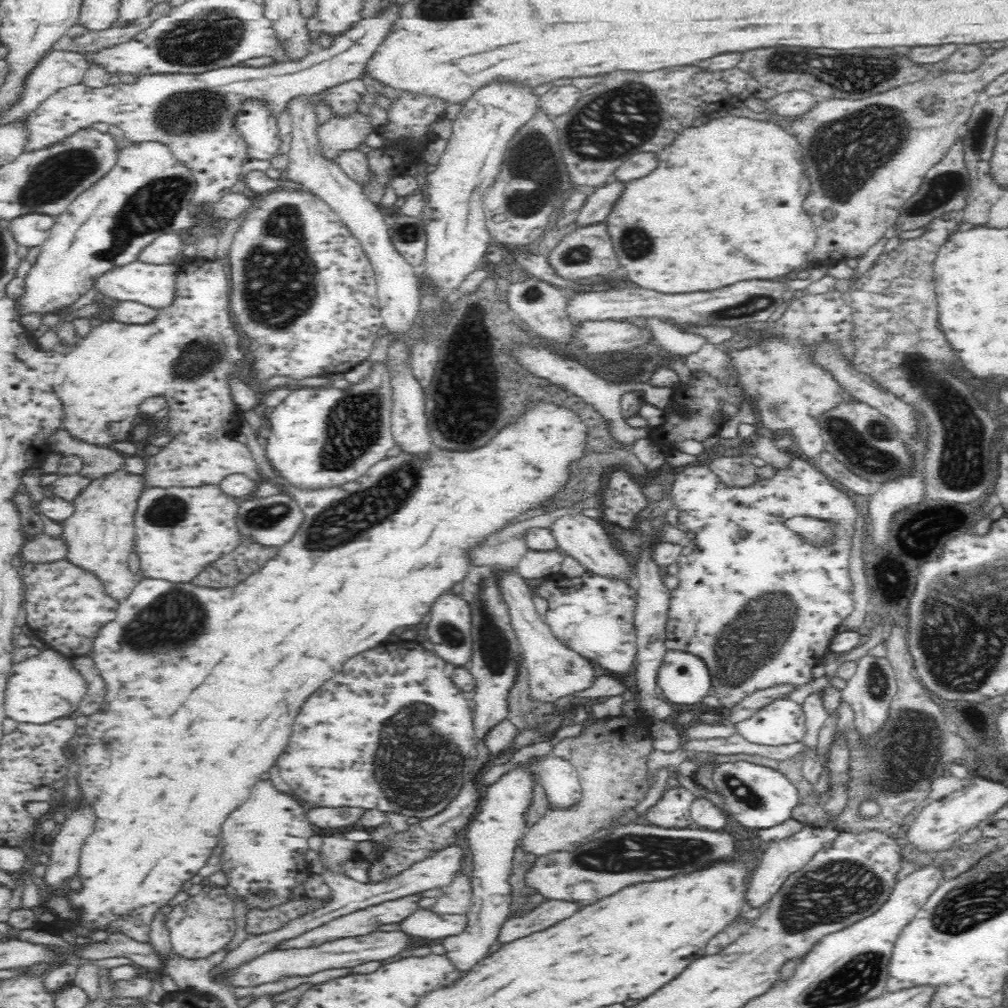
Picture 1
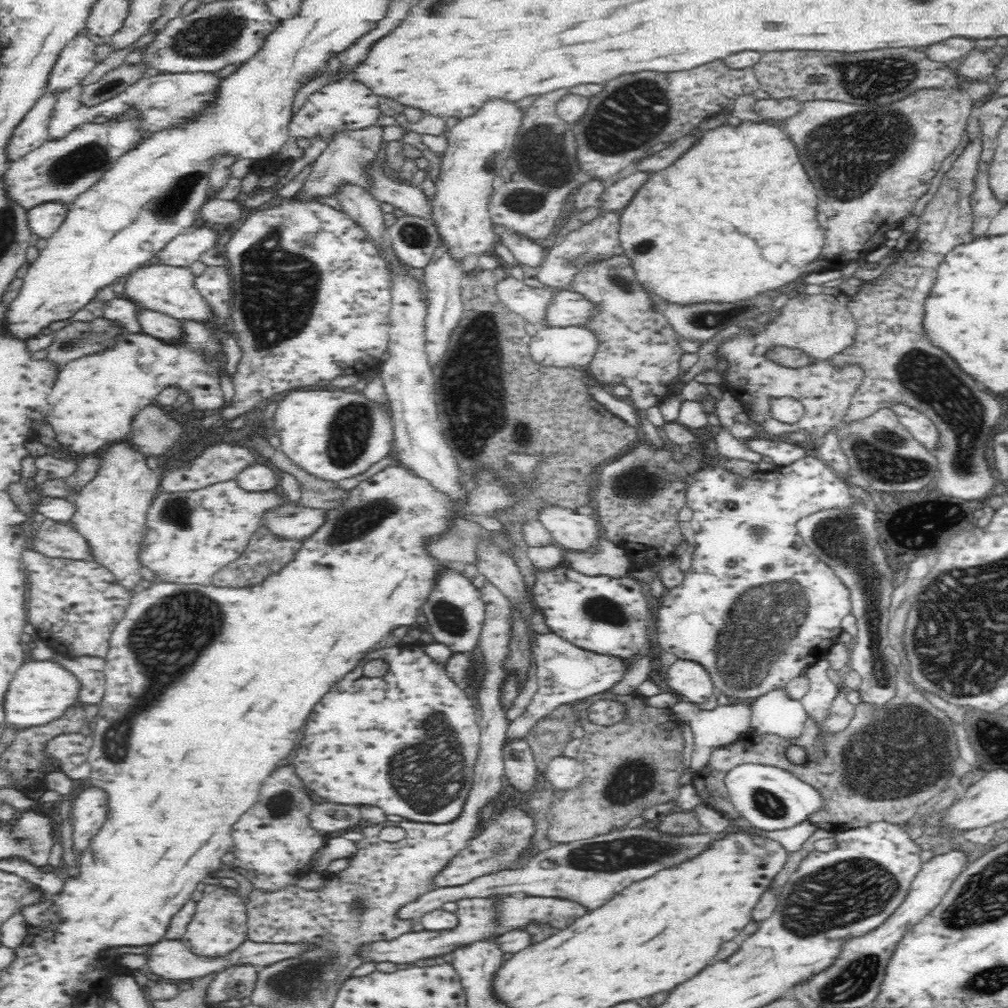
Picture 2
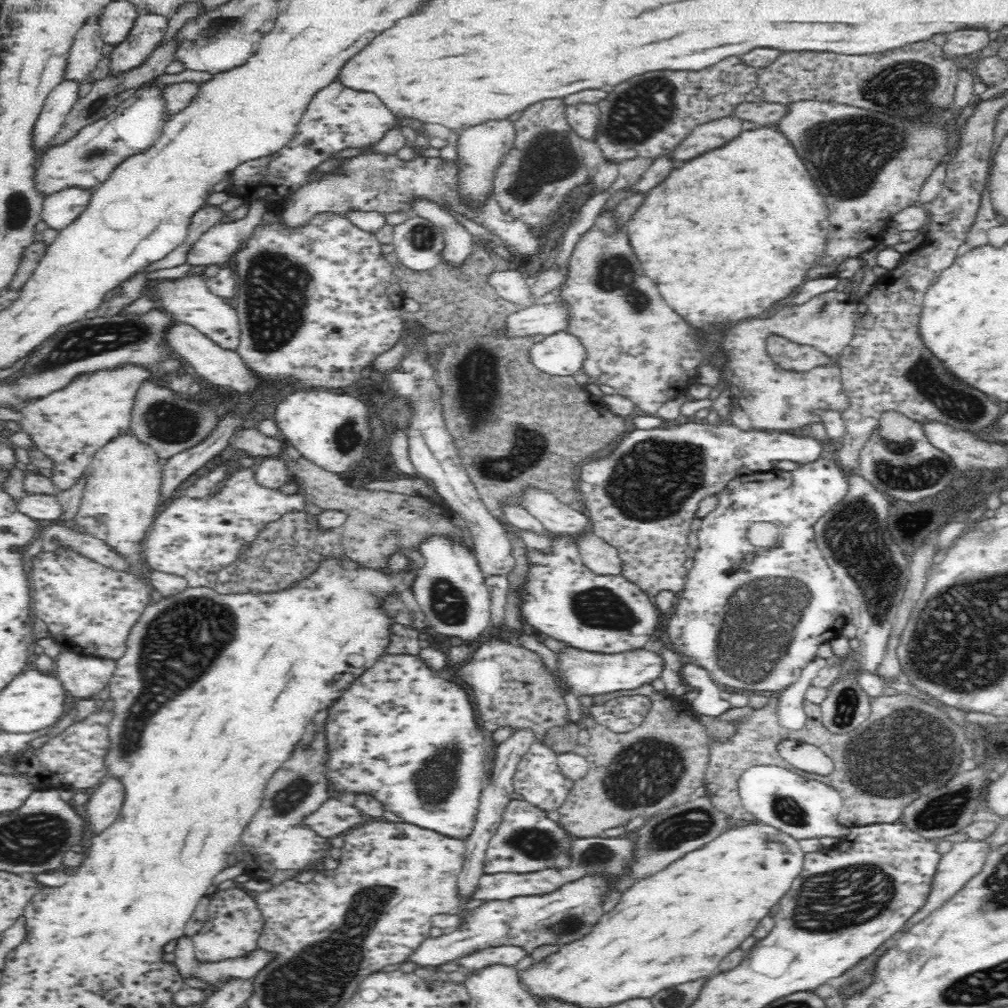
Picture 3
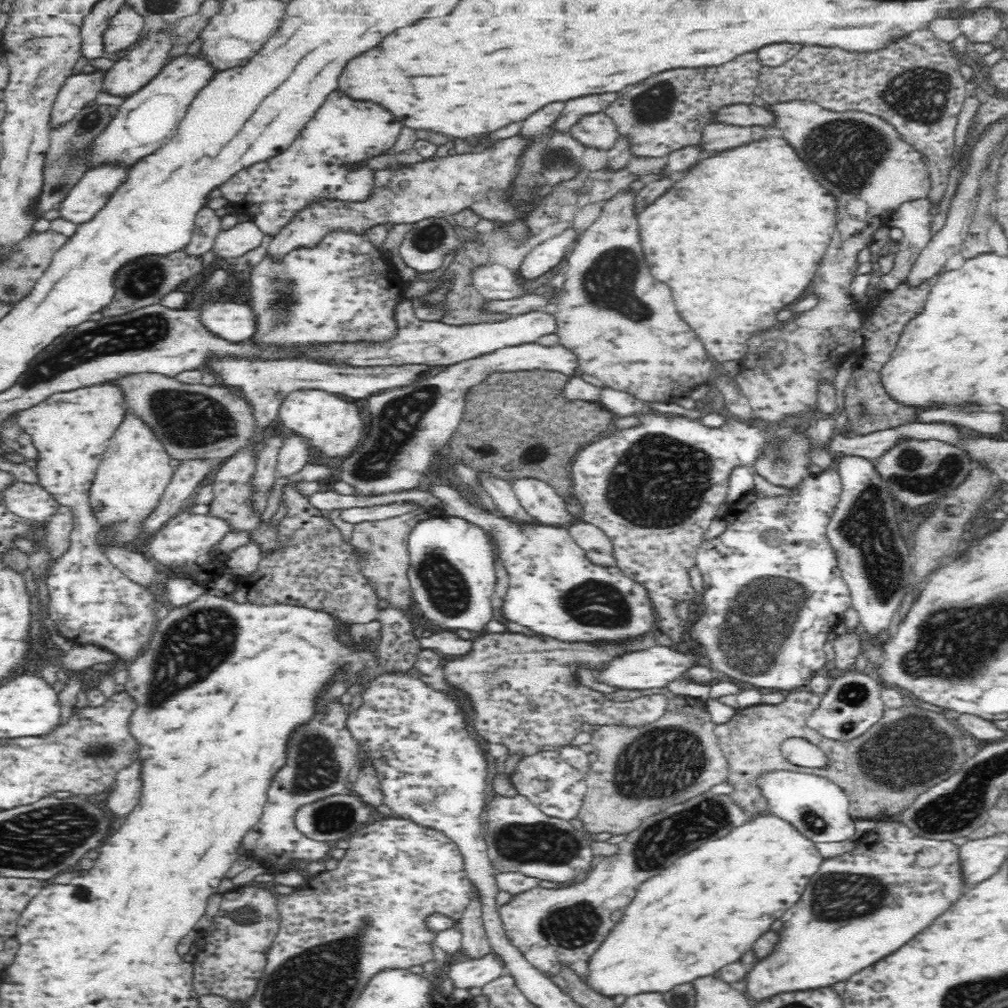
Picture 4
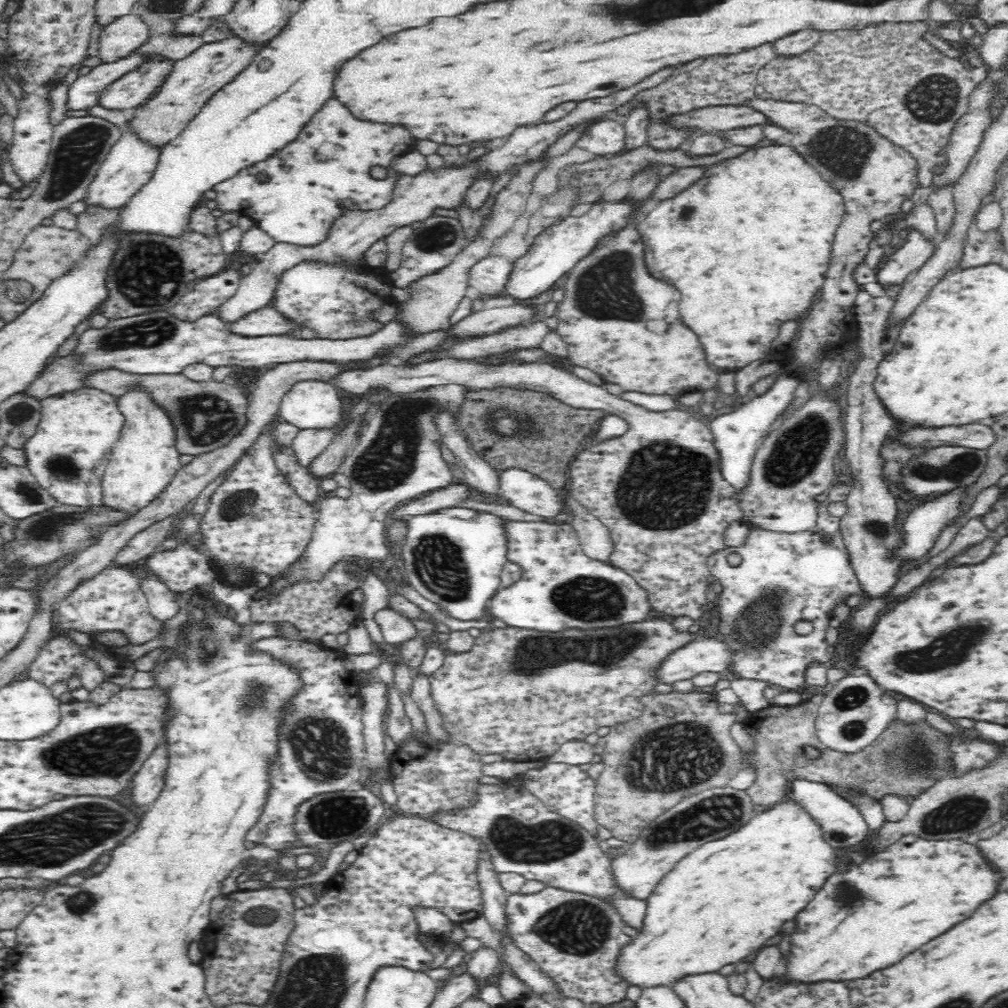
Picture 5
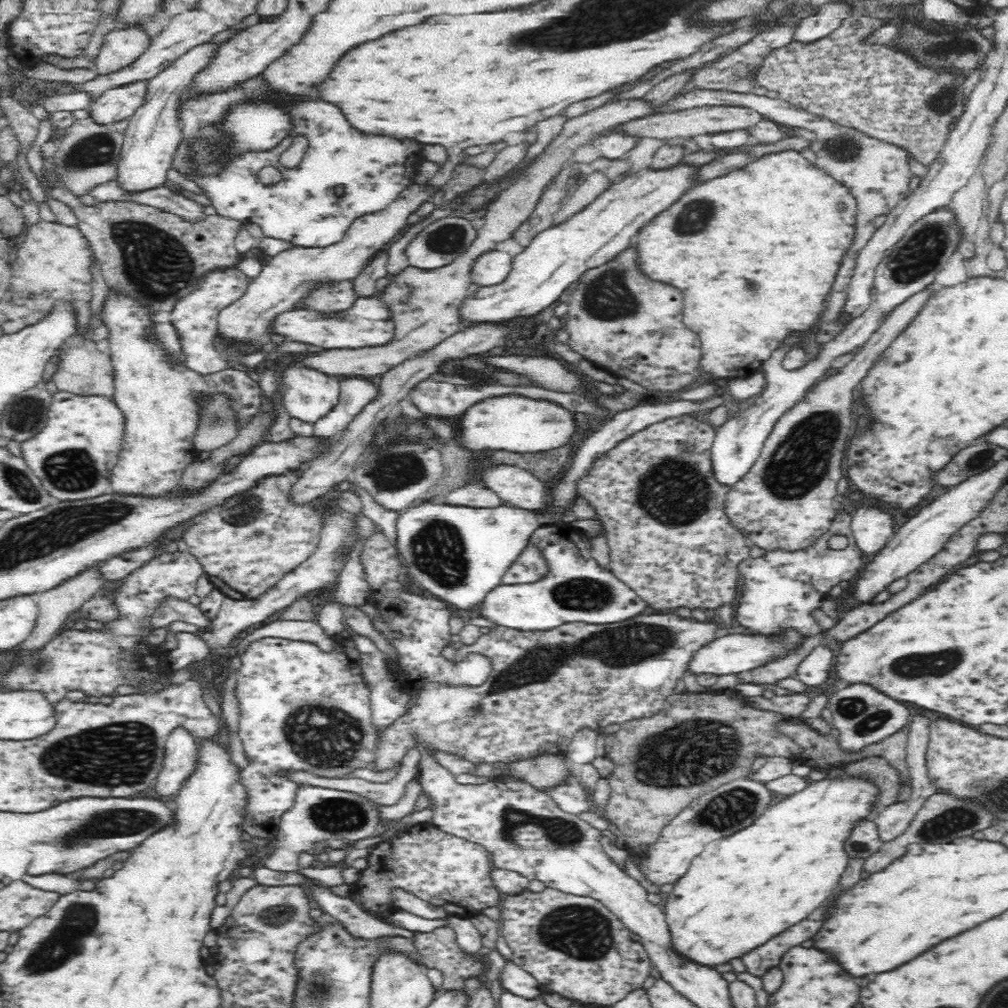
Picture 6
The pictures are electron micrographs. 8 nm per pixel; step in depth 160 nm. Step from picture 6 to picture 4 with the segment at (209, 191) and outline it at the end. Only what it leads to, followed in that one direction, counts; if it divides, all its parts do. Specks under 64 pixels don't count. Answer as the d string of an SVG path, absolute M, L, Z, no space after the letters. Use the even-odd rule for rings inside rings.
M333 90L290 148L233 174L219 186L221 196L250 215L263 234L276 236L297 210L318 197L344 201L367 197L374 170L368 169L364 160L392 148L399 138L398 132L400 122L382 104L352 100L341 90ZM353 165L360 166L353 168Z

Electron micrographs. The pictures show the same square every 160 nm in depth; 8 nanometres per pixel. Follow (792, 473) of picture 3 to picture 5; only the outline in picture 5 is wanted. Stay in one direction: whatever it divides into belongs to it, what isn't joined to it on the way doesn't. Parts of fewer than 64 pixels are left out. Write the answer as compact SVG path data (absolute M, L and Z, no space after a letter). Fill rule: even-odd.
M839 481L832 482L824 493L816 500L816 526L799 530L798 533L771 531L756 525L748 524L748 534L740 546L724 546L712 551L705 558L705 565L714 580L720 584L718 594L718 628L720 640L729 650L729 670L738 674L739 678L750 678L772 684L777 691L795 691L806 684L806 670L812 665L826 664L832 658L828 653L826 632L830 628L830 613L838 604L846 603L852 596L861 596L862 591L857 585L856 574L850 568L848 552L844 550L842 538L838 534L838 518L828 514L828 506L832 502L842 502L848 494L848 486ZM731 553L738 553L742 561L732 566L727 561ZM802 620L812 622L812 632L800 635L794 631L794 624Z

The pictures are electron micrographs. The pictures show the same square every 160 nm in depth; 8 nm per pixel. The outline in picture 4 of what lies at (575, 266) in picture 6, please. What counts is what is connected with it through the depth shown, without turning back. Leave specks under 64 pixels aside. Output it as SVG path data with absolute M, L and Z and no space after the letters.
M566 228L559 235L535 246L523 258L519 275L527 280L539 278L558 265L566 256L570 244L575 243L578 239L579 236L573 228Z

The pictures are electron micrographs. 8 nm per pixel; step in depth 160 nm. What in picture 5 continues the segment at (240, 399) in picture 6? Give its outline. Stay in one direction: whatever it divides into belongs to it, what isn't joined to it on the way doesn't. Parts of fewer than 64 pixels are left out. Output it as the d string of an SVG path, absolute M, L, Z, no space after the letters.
M132 388L118 398L118 406L126 416L126 422L120 440L112 448L112 456L108 456L106 472L101 476L101 491L103 506L107 510L130 514L156 500L183 465L174 444L170 419L141 388Z

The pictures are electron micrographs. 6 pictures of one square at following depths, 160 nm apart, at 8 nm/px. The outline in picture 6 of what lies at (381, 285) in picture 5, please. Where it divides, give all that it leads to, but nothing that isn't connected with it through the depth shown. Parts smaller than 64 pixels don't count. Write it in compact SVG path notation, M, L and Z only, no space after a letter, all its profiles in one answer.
M316 281L312 282L312 286L314 288L309 286L308 292L296 304L297 308L315 310L320 314L343 313L344 310L351 309L360 297L358 296L358 291L356 291L354 281Z

